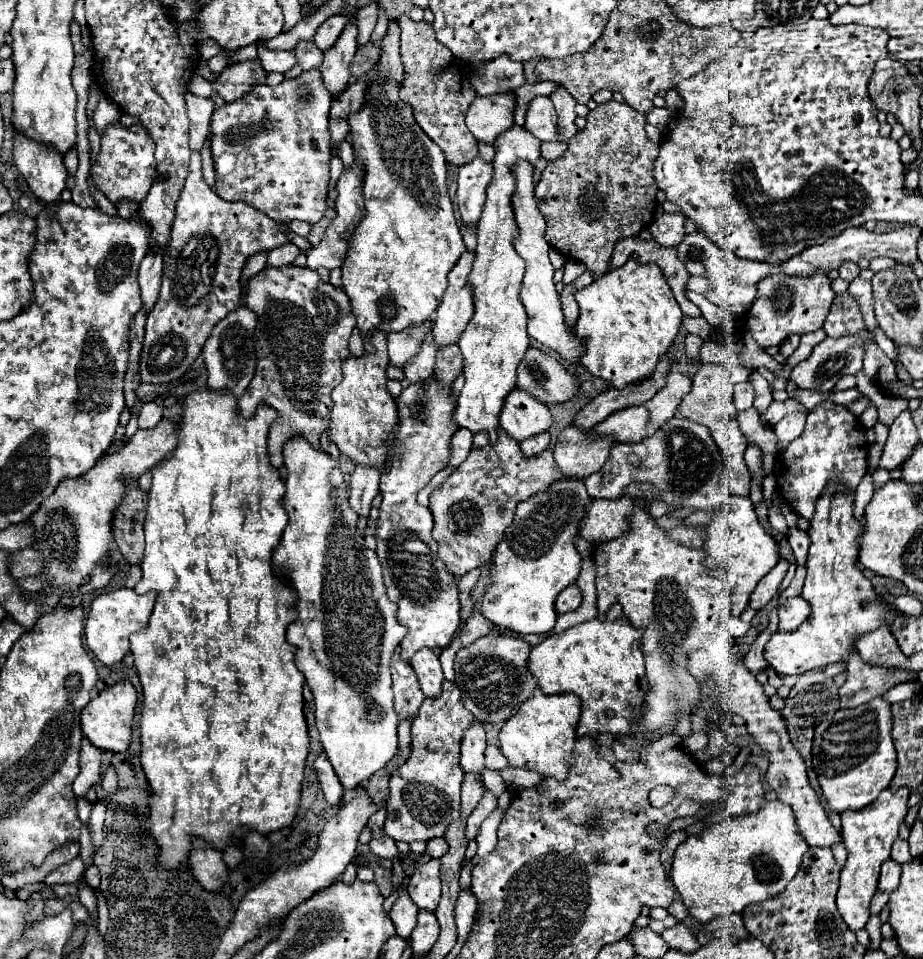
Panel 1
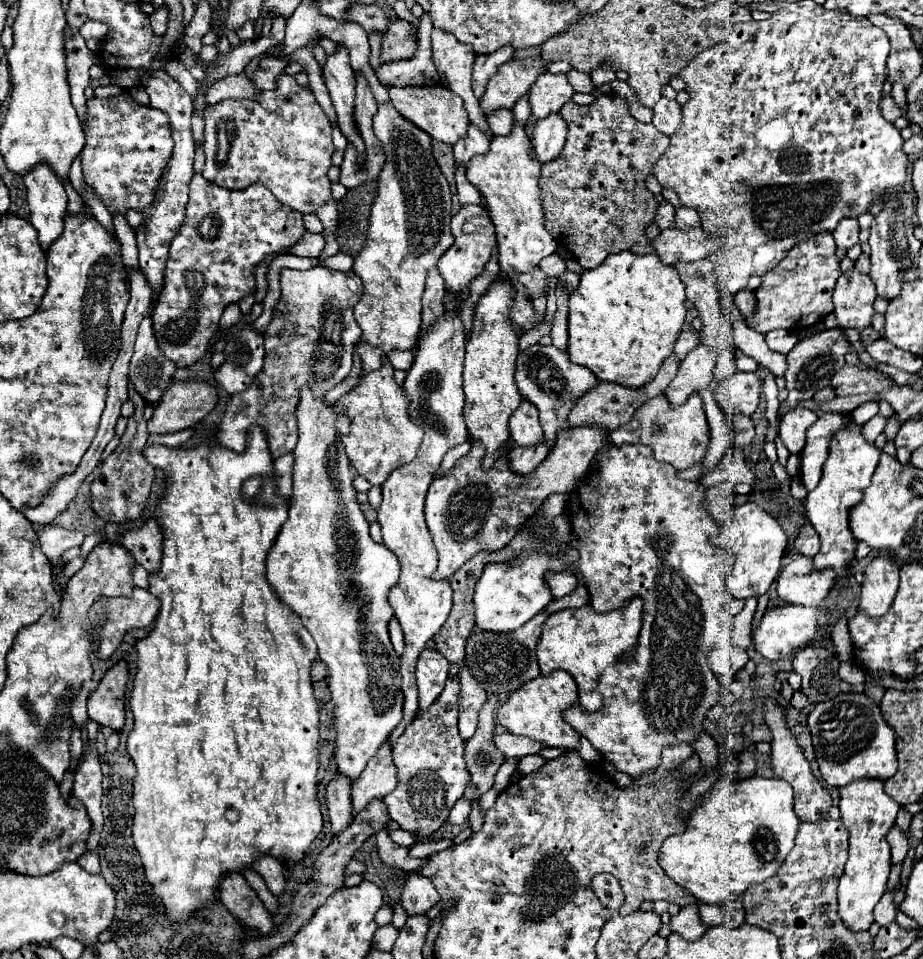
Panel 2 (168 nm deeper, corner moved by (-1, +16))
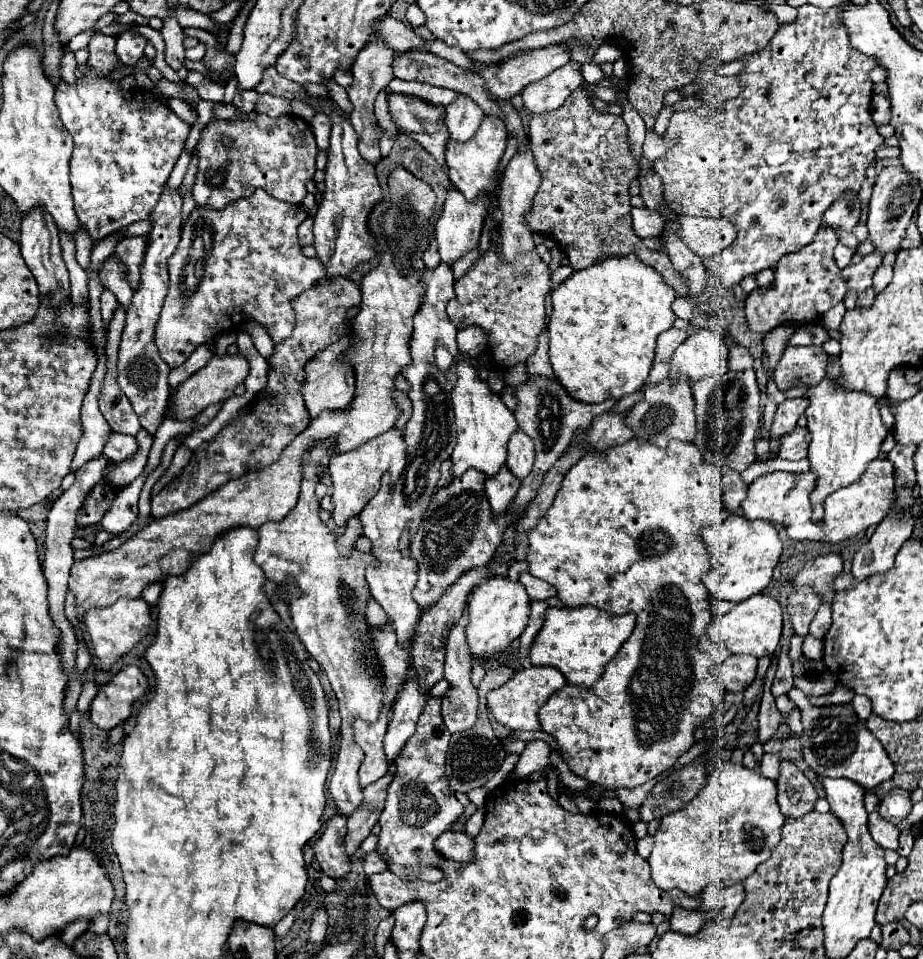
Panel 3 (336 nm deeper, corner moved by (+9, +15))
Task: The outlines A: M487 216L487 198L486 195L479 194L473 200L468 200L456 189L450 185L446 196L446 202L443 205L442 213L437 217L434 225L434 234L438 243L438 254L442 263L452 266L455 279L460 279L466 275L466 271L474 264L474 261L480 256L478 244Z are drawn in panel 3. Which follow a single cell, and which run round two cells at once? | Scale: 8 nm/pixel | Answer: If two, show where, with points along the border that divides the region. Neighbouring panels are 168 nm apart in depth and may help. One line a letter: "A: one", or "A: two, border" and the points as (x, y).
A: two, border (477, 248), (468, 250), (451, 265)

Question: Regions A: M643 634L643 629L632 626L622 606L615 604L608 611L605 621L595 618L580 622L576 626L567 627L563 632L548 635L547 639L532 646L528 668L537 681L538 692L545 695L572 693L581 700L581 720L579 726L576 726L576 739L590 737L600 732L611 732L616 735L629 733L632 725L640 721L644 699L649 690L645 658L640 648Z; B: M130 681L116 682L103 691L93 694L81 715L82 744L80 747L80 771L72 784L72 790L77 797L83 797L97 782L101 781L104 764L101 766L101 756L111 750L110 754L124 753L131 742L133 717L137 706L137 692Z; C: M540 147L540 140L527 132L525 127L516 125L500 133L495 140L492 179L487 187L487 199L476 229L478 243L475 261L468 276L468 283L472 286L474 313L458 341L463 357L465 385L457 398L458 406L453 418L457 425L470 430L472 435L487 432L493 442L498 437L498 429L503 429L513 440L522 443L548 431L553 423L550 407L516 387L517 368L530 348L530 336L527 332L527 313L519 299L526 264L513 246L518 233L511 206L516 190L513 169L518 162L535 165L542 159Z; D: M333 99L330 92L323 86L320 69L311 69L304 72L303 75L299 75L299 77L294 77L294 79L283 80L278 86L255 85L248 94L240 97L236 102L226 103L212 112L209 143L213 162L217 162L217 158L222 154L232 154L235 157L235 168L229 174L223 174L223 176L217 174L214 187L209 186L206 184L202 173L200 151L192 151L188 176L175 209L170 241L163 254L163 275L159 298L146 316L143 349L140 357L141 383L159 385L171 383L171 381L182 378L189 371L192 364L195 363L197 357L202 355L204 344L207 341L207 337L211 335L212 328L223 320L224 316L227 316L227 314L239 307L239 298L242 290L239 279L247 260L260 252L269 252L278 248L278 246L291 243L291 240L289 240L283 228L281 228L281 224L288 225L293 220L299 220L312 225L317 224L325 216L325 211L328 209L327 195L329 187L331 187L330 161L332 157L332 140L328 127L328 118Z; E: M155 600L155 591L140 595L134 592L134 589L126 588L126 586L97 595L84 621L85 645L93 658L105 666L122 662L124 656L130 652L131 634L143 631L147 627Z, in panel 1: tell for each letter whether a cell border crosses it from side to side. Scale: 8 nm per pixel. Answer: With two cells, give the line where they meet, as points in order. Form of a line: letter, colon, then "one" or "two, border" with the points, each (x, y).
A: one
B: two, border (84, 734), (96, 747), (104, 752)
C: two, border (515, 386), (502, 403), (499, 412), (500, 428)
D: two, border (214, 187), (213, 190), (223, 199), (229, 201), (242, 200), (249, 203), (280, 224)
E: one

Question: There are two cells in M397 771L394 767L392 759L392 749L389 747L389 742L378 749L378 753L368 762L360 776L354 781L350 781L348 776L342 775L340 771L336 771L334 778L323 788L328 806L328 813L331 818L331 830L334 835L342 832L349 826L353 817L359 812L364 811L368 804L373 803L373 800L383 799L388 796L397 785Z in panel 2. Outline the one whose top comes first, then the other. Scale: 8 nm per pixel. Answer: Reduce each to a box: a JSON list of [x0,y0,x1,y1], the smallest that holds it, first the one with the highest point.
[[351,742,397,816],[323,771,353,835]]

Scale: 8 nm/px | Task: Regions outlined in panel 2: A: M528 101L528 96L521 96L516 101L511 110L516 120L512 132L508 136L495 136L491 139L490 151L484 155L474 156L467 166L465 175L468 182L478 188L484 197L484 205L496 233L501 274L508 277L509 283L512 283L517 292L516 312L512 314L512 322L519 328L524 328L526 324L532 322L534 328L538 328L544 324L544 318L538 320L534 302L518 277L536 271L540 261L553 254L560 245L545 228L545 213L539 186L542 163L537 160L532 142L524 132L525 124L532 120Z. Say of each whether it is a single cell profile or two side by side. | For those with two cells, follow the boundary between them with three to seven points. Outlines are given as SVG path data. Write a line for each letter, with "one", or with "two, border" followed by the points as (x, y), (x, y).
A: one

